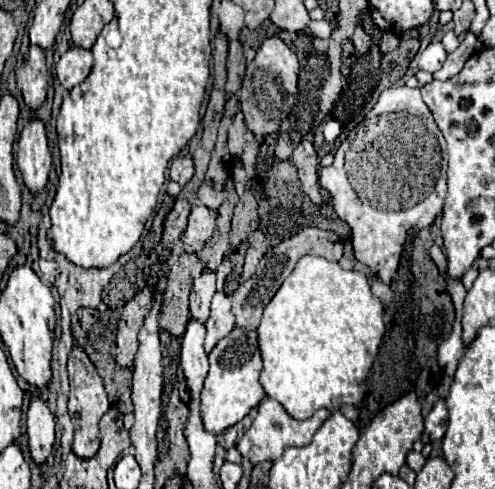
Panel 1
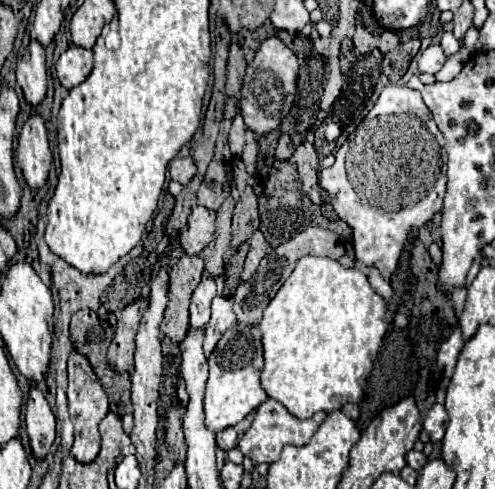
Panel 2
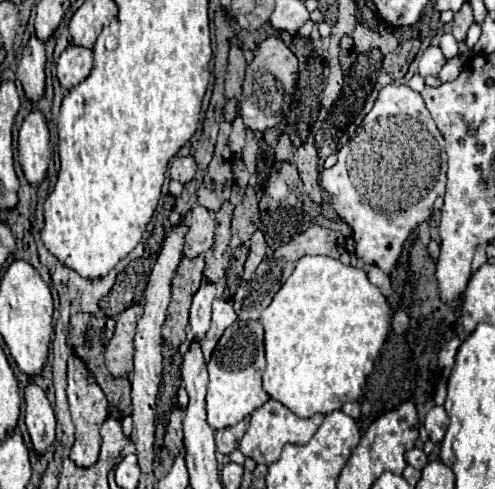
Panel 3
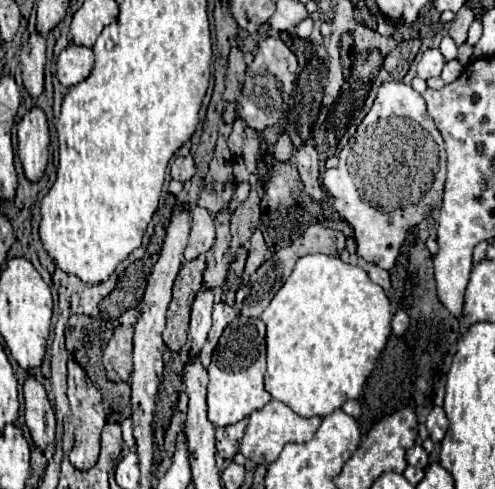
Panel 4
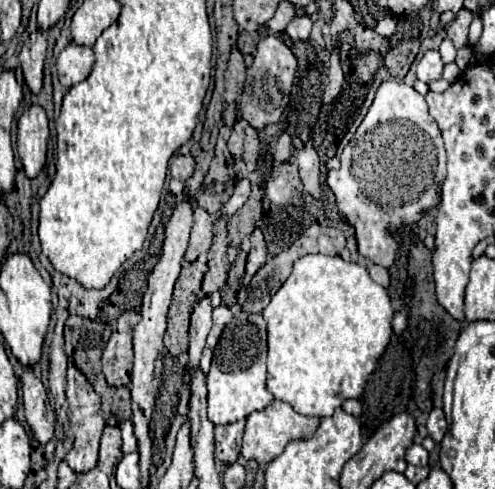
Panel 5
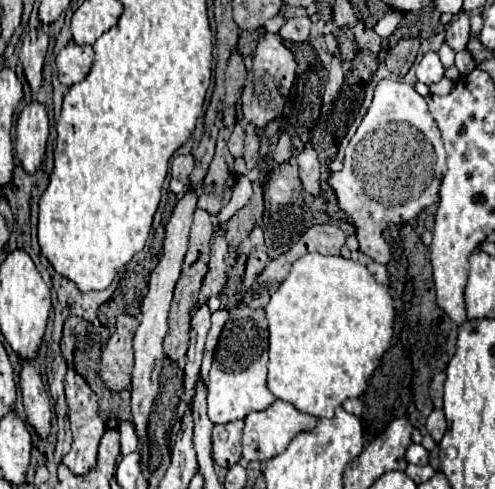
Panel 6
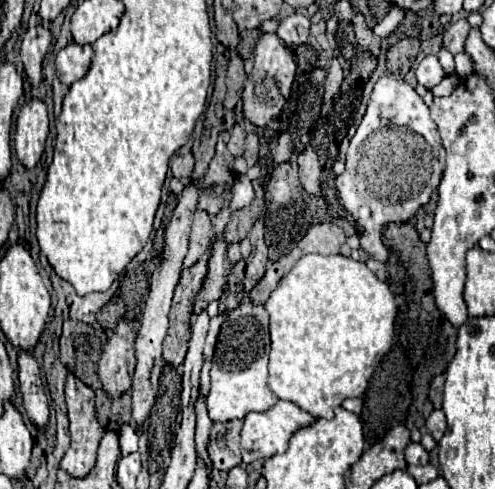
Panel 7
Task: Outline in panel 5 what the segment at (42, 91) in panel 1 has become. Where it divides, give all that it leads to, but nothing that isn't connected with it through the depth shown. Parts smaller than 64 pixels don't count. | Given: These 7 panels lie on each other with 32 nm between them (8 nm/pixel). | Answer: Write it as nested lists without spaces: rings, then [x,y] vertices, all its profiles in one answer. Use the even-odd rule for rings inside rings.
[[[34,30],[20,50],[20,66],[24,74],[24,82],[32,94],[42,90],[42,68],[46,60],[46,36],[40,30]]]

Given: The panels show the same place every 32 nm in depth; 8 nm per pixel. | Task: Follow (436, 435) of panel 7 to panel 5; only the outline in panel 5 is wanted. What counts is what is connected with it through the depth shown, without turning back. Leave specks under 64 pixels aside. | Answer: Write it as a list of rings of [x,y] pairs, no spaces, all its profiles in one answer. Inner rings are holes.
[[[434,408],[434,410],[430,412],[428,422],[426,422],[426,428],[428,428],[428,432],[430,432],[430,438],[432,438],[436,444],[444,438],[444,434],[446,434],[446,430],[448,430],[448,422],[446,422],[442,408]]]

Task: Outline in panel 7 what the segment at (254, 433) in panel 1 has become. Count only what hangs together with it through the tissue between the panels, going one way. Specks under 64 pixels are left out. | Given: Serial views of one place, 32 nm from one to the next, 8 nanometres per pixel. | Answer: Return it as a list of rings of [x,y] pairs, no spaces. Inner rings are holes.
[[[278,400],[272,408],[266,412],[250,412],[244,418],[244,428],[242,428],[242,460],[244,462],[254,462],[254,460],[266,460],[274,454],[282,454],[288,448],[290,436],[306,426],[312,426],[316,422],[314,416],[308,412],[300,410],[296,404]]]

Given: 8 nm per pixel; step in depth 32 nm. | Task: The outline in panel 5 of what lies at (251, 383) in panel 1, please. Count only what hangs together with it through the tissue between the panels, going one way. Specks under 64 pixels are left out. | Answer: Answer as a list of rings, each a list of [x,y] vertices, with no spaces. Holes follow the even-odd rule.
[[[236,310],[234,320],[224,328],[218,346],[214,348],[212,366],[208,372],[208,418],[212,424],[232,424],[254,410],[266,408],[274,396],[266,390],[266,322],[262,314],[246,314]]]

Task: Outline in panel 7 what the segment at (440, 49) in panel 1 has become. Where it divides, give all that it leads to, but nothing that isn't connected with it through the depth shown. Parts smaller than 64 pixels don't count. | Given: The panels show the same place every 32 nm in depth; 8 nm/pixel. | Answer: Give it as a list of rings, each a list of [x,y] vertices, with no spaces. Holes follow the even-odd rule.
[[[432,54],[426,56],[426,58],[418,64],[418,68],[416,68],[418,84],[422,84],[422,86],[426,86],[426,88],[432,88],[432,86],[440,84],[440,80],[442,80],[444,76],[446,76],[446,74],[444,74],[438,58],[432,56]]]

